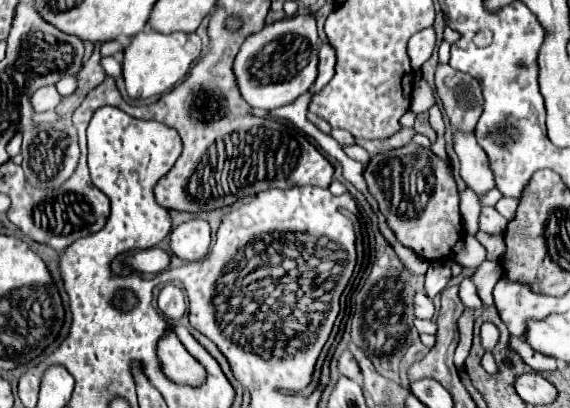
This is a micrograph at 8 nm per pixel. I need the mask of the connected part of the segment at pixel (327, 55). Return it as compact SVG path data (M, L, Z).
M322 44L318 50L318 76L310 88L312 94L320 92L330 82L330 78L334 76L334 66L336 66L336 54L332 52L332 48L328 48L328 44Z

